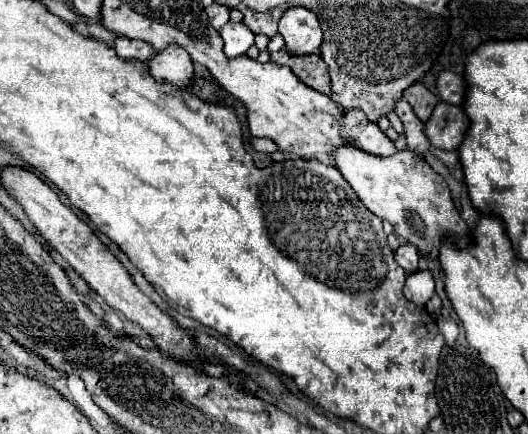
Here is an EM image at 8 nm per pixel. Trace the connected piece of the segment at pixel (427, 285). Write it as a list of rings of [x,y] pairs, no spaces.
[[[418,270],[414,274],[406,276],[406,286],[404,286],[404,296],[418,304],[424,306],[434,294],[434,278],[430,270]]]

